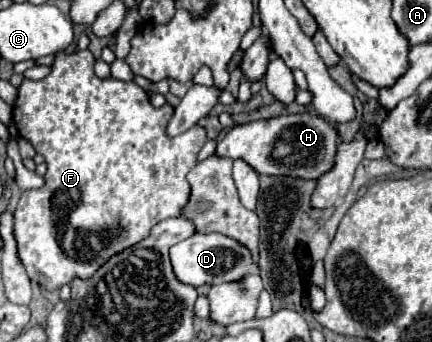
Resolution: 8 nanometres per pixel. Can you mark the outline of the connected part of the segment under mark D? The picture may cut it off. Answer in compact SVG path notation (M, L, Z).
M219 232L193 234L191 238L175 244L171 248L171 264L173 264L175 276L181 282L193 284L193 286L203 286L203 284L213 286L221 282L233 282L233 280L241 280L247 274L257 272L257 264L253 262L251 252L237 240Z

